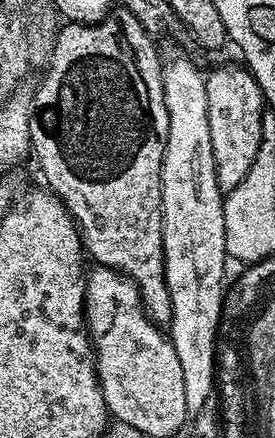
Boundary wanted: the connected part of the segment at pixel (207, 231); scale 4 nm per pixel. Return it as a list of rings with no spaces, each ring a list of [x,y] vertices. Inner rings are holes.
[[[170,45],[160,53],[164,103],[168,107],[168,139],[162,164],[162,238],[164,239],[164,271],[172,315],[168,336],[176,347],[180,368],[184,370],[184,399],[187,414],[198,413],[216,393],[215,341],[221,319],[226,263],[224,193],[218,188],[216,163],[212,159],[212,135],[208,135],[208,95],[203,70],[198,70],[186,58],[186,53]]]

